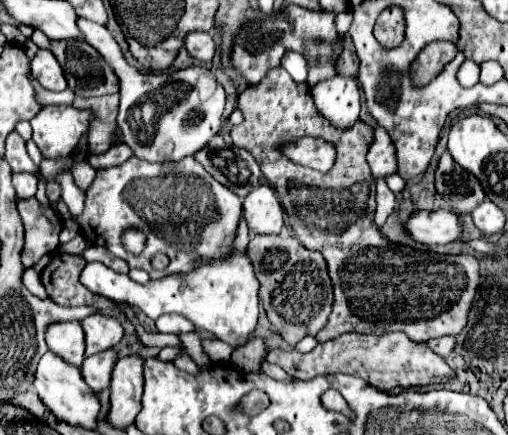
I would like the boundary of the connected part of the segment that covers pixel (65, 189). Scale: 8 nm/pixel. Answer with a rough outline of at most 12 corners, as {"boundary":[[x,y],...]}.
{"boundary":[[72,172],[58,174],[62,200],[74,216],[84,208],[84,192],[74,186]]}

